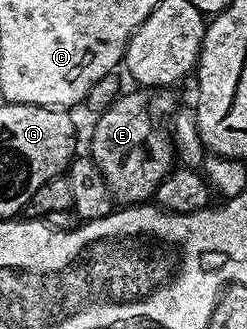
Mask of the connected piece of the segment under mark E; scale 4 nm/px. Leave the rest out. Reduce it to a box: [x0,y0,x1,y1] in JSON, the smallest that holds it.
[91,88,175,204]

